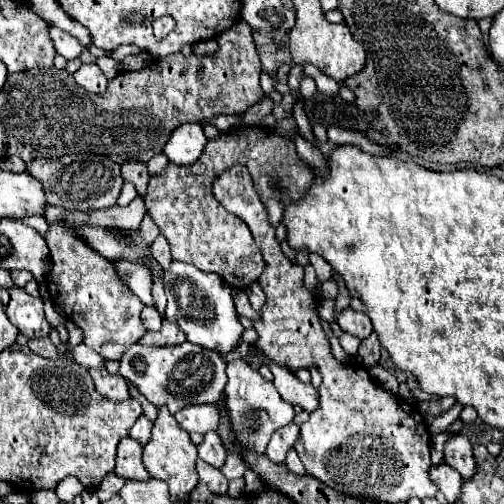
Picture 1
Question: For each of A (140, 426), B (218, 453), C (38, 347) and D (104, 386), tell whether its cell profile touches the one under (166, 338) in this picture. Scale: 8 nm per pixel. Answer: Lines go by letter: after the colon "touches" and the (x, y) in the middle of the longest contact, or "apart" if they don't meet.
A: apart
B: apart
C: apart
D: apart

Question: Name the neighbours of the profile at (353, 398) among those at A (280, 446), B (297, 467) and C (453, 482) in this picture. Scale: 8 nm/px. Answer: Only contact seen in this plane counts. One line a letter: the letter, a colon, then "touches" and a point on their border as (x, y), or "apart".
A: touches (296, 436)
B: touches (300, 460)
C: touches (431, 479)

